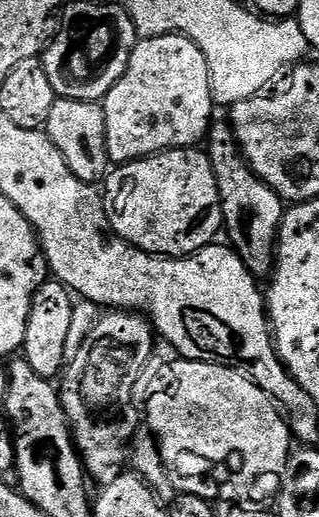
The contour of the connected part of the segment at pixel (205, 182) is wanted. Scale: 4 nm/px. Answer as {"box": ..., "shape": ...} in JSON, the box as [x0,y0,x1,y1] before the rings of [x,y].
{"box":[102,147,224,259],"shape":[[[173,147],[169,151],[158,151],[155,155],[147,155],[143,159],[134,159],[131,163],[118,164],[108,174],[105,180],[105,188],[102,192],[103,207],[107,211],[107,222],[110,230],[118,238],[124,239],[126,243],[132,243],[138,251],[144,251],[156,257],[166,257],[169,259],[181,259],[188,255],[196,255],[202,247],[210,247],[216,242],[215,234],[224,230],[223,210],[221,209],[221,197],[217,193],[217,177],[213,173],[213,165],[209,161],[206,150],[195,147]]]}

